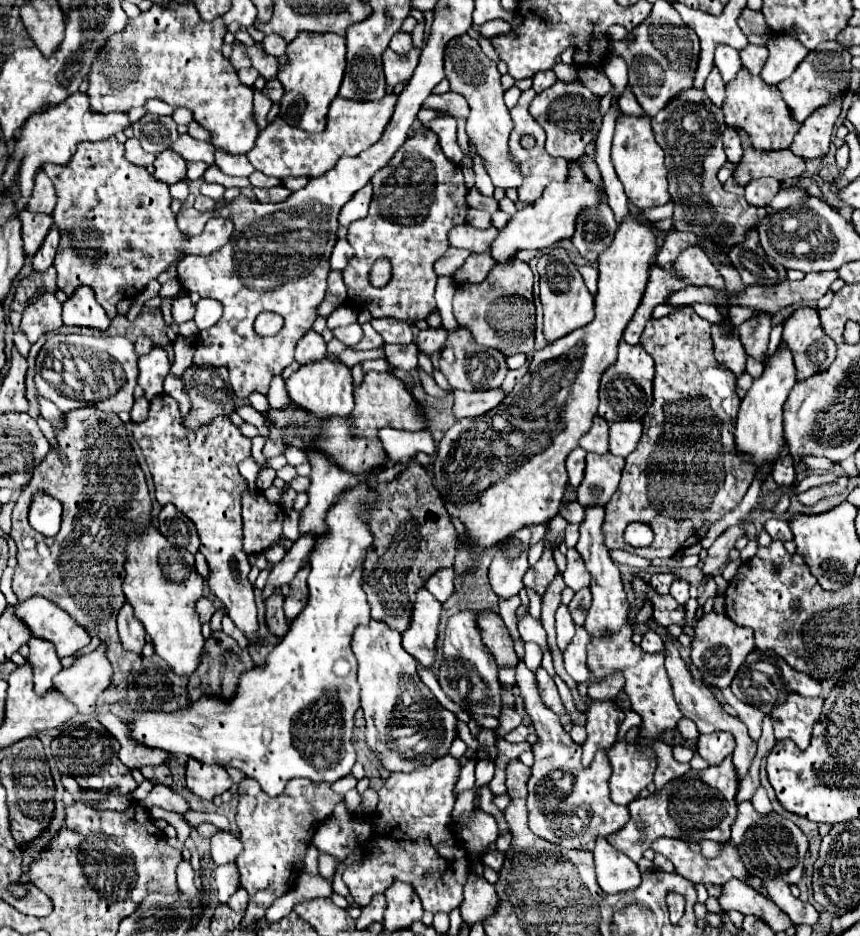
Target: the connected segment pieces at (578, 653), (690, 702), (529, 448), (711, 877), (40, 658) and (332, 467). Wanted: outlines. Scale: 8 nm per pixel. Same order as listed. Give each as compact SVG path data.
M576 626L576 636L568 644L568 648L564 650L564 666L566 666L566 672L578 684L588 682L588 668L586 668L586 644L590 642L588 636L590 634L582 626Z
M668 634L668 640L666 640L664 654L666 654L666 670L668 670L668 676L670 676L670 682L672 682L672 688L674 688L674 698L676 698L676 704L678 704L680 712L682 712L686 718L690 718L690 720L698 726L698 730L700 730L702 734L710 734L710 732L718 732L718 730L726 730L726 732L734 734L734 738L736 738L736 750L734 750L732 758L734 758L734 766L736 766L738 778L742 780L742 778L748 774L750 762L752 762L752 758L754 758L754 754L756 754L756 744L750 740L748 728L744 726L742 720L738 720L738 718L726 714L726 712L722 710L720 702L714 698L714 694L712 694L710 690L706 690L700 682L696 682L696 680L692 678L692 674L690 674L686 662L680 658L680 652L678 652L678 648L674 646L670 634Z
M626 216L618 226L614 242L600 256L598 292L594 296L596 318L588 326L578 328L556 340L554 344L548 344L544 350L536 352L526 378L506 396L506 400L498 408L490 410L486 416L458 420L440 440L432 470L434 484L440 490L450 516L464 524L474 556L480 556L482 550L494 546L516 530L532 524L546 524L558 514L568 484L564 466L566 456L578 446L582 434L590 430L592 418L596 416L598 408L602 372L606 372L606 368L610 368L610 364L614 364L614 360L618 358L618 342L622 340L622 332L642 300L650 264L658 254L656 250L658 240L652 232L652 224L638 224L632 216Z
M658 838L652 844L654 852L660 852L674 864L674 872L696 884L726 884L732 878L742 882L748 880L746 866L738 856L738 848L732 842L726 842L722 852L716 858L704 858L702 852L692 852L690 846L682 840Z
M30 638L28 646L30 646L28 662L34 672L34 692L38 696L44 696L52 688L52 678L62 670L62 664L50 642Z
M318 450L308 452L308 462L312 466L310 486L306 490L308 504L300 512L300 534L314 534L316 538L326 532L326 512L330 504L338 500L342 488L358 484L358 478L346 470L340 470L328 456Z

